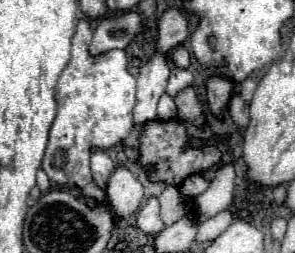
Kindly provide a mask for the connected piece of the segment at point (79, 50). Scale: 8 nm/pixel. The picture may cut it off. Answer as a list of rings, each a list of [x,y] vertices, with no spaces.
[[[78,20],[72,38],[72,58],[56,84],[58,114],[50,128],[50,140],[42,162],[50,180],[60,186],[78,186],[86,196],[104,202],[104,190],[94,184],[90,174],[90,154],[94,148],[112,148],[132,130],[132,108],[136,104],[136,78],[128,72],[124,50],[108,50],[92,56],[88,52],[92,40],[92,22]]]

